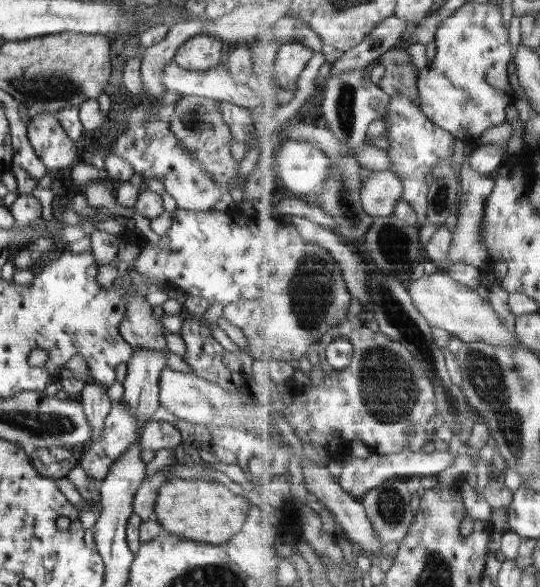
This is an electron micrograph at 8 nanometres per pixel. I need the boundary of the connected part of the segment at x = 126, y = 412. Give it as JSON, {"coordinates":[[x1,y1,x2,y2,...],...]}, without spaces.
{"coordinates":[[122,400,112,402,100,440,89,443,84,456,79,461,86,474,98,483,106,478,110,467,136,440,138,426,140,421,132,415,132,410,126,402]]}

